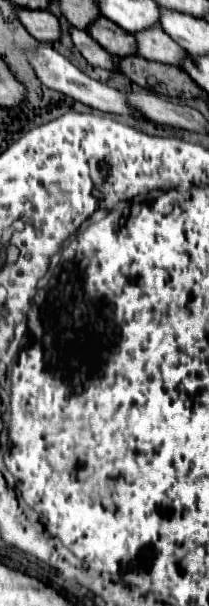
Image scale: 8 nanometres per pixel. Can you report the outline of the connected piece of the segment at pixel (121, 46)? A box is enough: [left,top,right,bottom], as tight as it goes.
[87,17,135,57]

